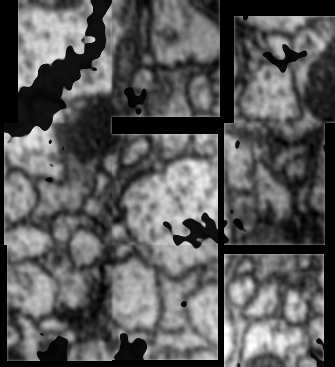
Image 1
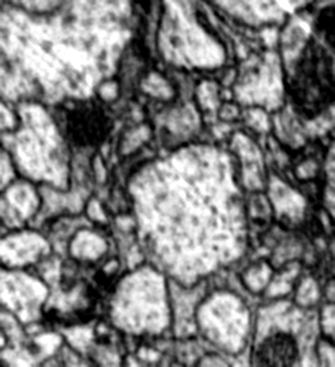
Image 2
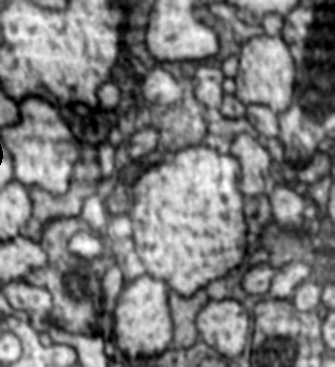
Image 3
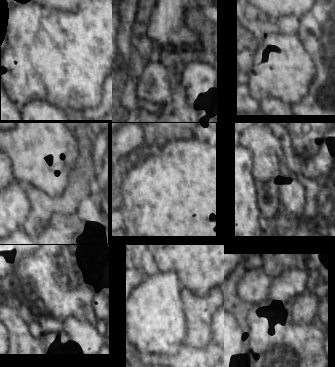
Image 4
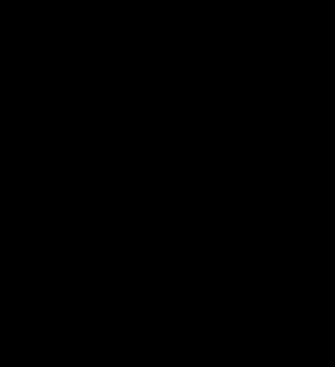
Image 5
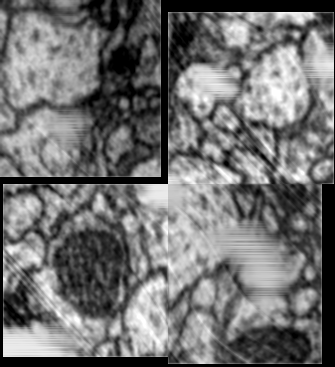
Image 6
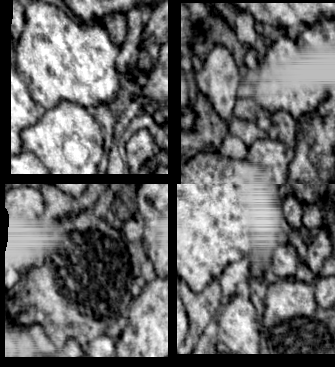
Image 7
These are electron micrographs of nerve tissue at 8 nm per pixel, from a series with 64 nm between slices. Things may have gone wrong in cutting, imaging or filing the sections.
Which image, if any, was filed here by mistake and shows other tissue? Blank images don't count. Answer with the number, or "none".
none

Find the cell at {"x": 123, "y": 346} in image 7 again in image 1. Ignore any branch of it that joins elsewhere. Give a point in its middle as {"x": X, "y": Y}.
{"x": 131, "y": 298}

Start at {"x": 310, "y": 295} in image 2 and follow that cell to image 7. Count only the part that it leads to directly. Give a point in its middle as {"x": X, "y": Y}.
{"x": 329, "y": 289}

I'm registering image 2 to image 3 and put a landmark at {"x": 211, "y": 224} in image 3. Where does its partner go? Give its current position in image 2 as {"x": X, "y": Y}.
{"x": 215, "y": 215}

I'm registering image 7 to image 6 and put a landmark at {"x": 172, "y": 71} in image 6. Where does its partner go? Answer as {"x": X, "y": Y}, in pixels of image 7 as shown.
{"x": 190, "y": 66}

